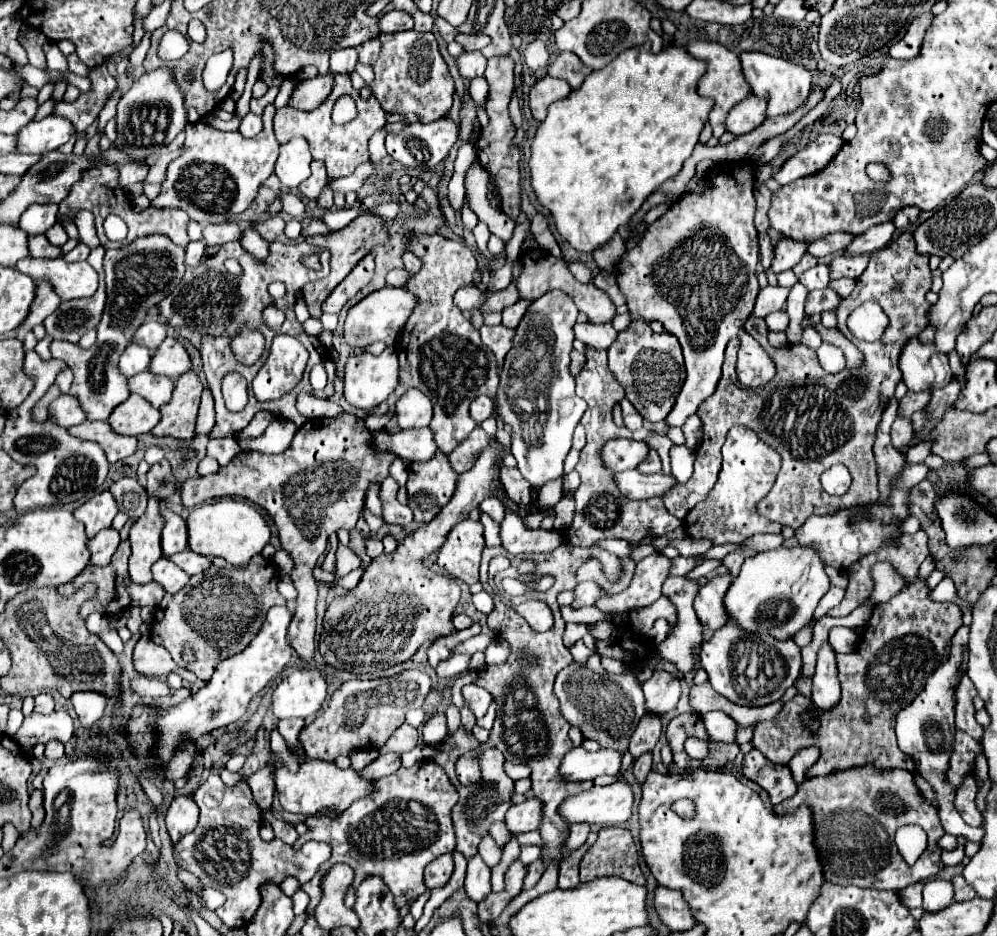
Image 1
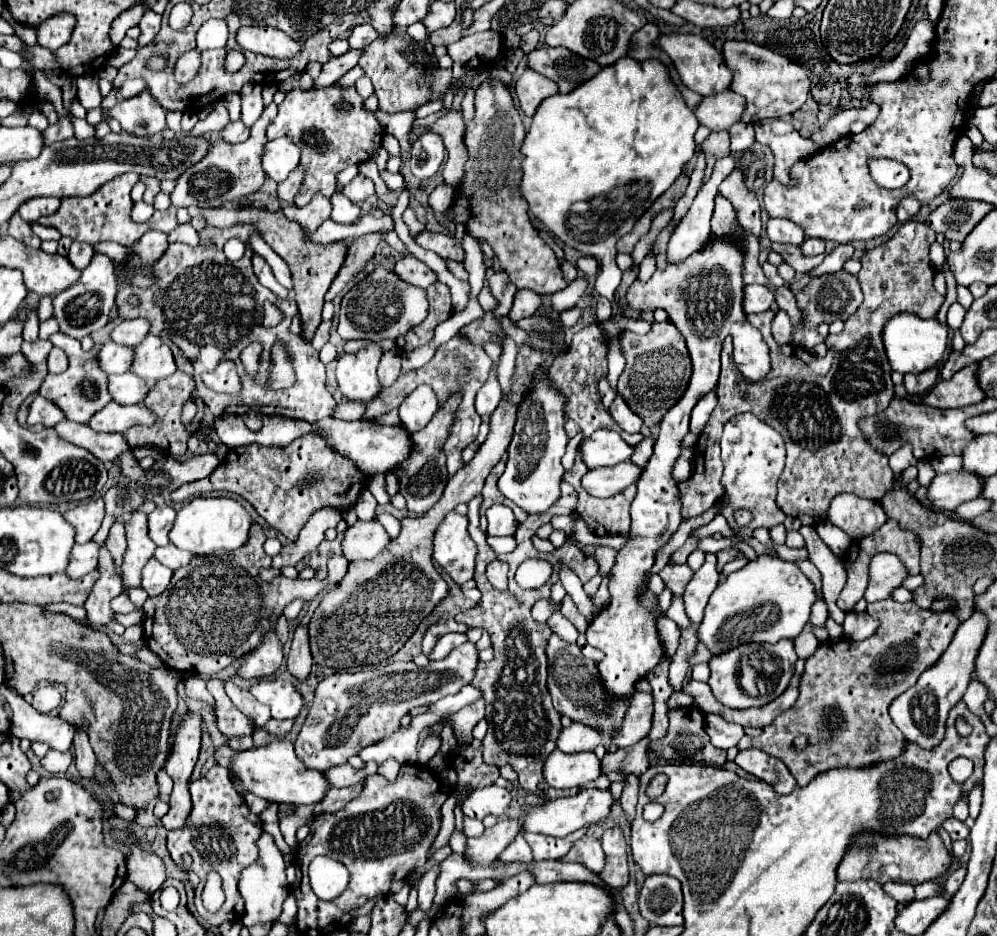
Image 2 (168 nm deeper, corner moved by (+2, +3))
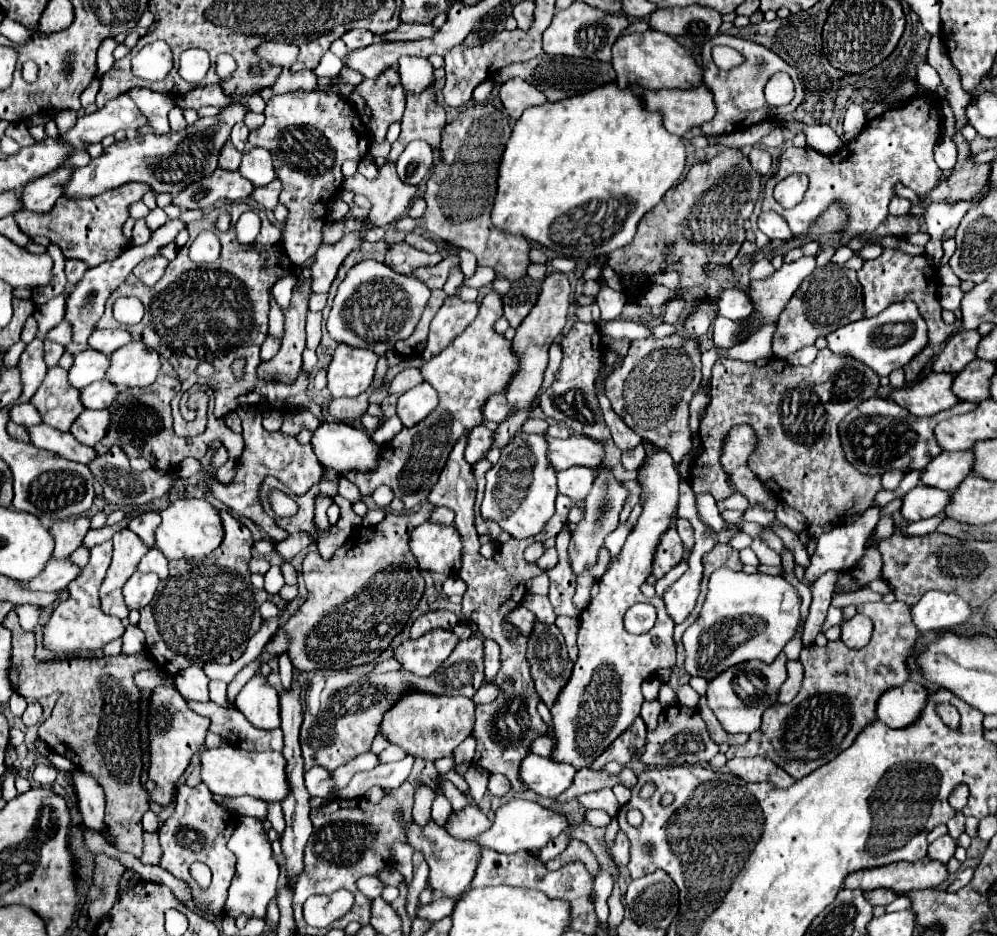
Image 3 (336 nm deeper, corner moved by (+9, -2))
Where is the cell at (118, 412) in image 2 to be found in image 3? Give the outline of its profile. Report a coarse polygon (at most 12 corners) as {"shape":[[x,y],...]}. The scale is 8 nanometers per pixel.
{"shape":[[84,409],[70,433],[94,447],[106,435],[110,413]]}

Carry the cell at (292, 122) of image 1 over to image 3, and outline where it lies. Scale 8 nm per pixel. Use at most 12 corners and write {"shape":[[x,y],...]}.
{"shape":[[276,95],[248,141],[272,153],[298,267],[322,243],[342,163],[370,135],[350,101]]}

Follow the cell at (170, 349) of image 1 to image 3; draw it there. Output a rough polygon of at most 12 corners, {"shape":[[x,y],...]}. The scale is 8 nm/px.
{"shape":[[132,341],[110,355],[106,379],[116,387],[148,387],[160,357]]}

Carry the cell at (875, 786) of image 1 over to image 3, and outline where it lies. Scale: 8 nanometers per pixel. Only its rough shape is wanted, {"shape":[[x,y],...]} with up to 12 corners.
{"shape":[[930,857],[856,871],[846,889],[934,889],[948,879]]}

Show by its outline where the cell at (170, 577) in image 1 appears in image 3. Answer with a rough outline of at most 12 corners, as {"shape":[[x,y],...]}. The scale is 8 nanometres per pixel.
{"shape":[[132,573],[122,595],[128,609],[146,607],[160,579]]}

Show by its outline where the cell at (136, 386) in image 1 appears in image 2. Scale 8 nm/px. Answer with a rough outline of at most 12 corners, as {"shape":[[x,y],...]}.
{"shape":[[133,372],[109,378],[109,394],[121,404],[143,402],[147,382]]}

